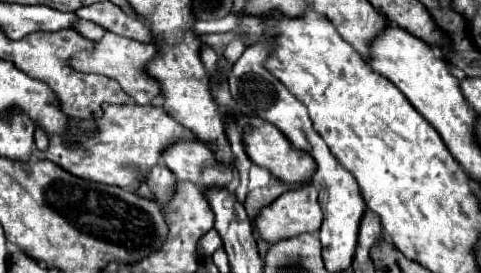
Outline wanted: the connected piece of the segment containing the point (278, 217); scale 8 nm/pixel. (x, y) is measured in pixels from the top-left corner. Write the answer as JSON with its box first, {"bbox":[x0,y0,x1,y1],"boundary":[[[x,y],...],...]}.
{"bbox":[254,183,322,245],"boundary":[[[312,183],[304,185],[296,191],[282,193],[276,201],[262,207],[254,219],[258,235],[270,245],[278,243],[280,239],[290,239],[290,237],[296,237],[302,233],[312,233],[320,227],[320,223],[322,223],[322,209],[318,203],[318,191],[316,191],[316,187],[312,187]]]}

